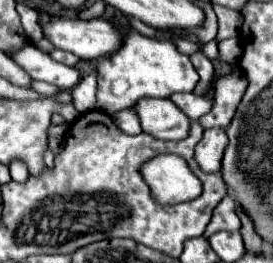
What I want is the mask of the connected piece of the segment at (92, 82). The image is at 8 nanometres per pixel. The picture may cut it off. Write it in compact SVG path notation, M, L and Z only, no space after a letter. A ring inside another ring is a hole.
M85 77L81 79L81 83L77 83L71 89L71 97L73 97L73 107L77 109L77 113L87 113L89 109L95 109L95 93L97 93L97 79Z

